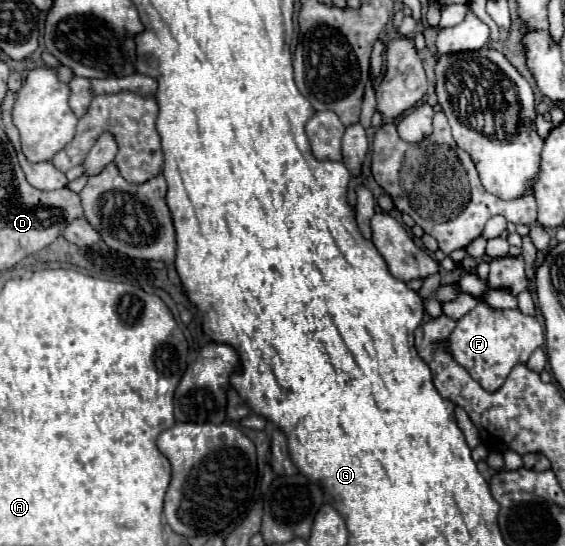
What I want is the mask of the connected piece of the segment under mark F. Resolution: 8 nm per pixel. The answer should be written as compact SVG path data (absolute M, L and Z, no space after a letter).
M483 303L471 309L457 321L457 327L451 333L449 353L455 361L465 367L475 381L481 383L485 391L497 391L509 371L517 363L527 363L531 353L543 345L543 327L535 317L523 315L519 309L511 311L497 311Z

